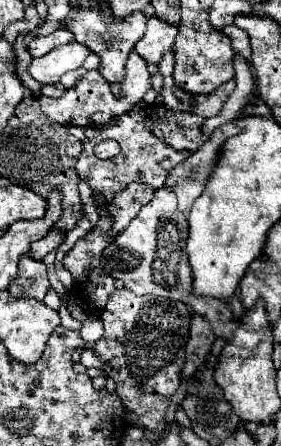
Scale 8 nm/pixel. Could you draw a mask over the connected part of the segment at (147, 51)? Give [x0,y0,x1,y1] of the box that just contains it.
[135,16,177,64]

